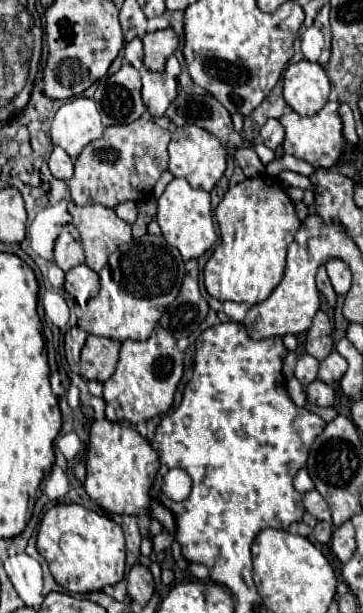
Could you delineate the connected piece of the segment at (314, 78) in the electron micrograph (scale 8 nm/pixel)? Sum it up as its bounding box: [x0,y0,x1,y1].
[284,60,330,116]

